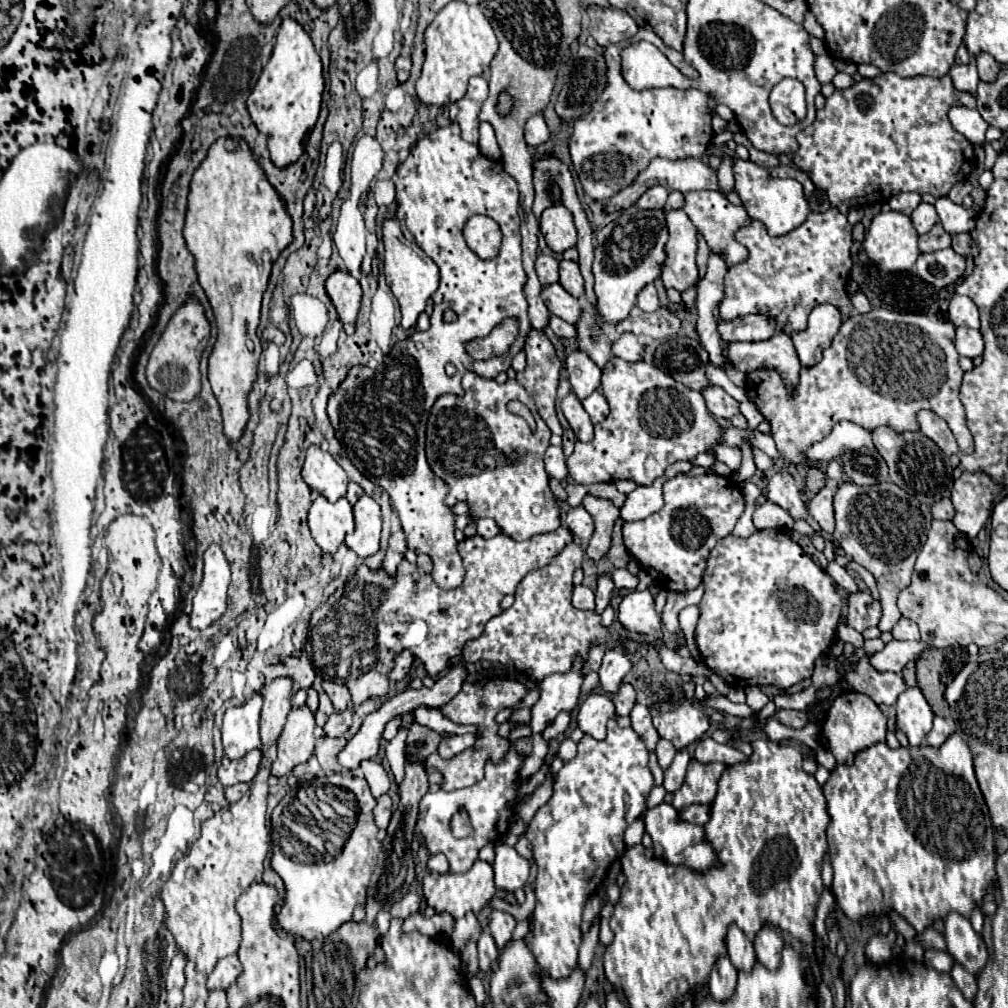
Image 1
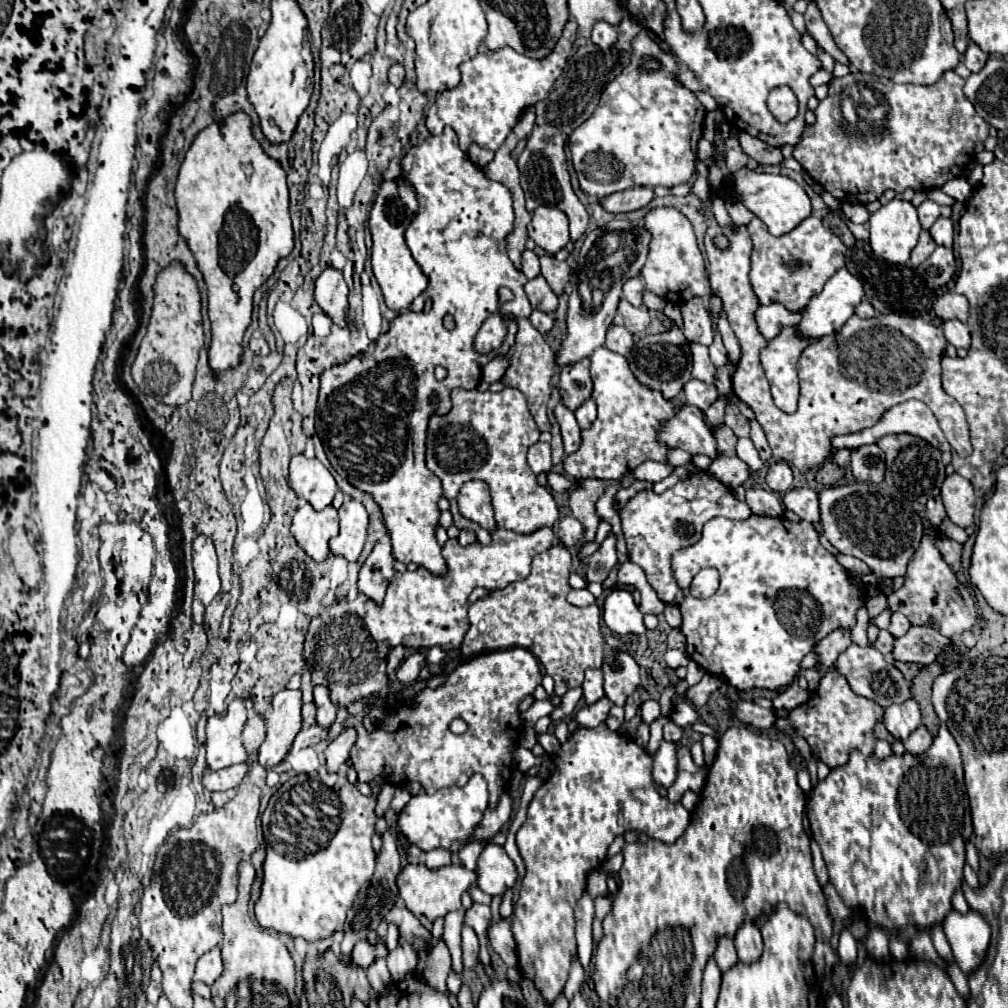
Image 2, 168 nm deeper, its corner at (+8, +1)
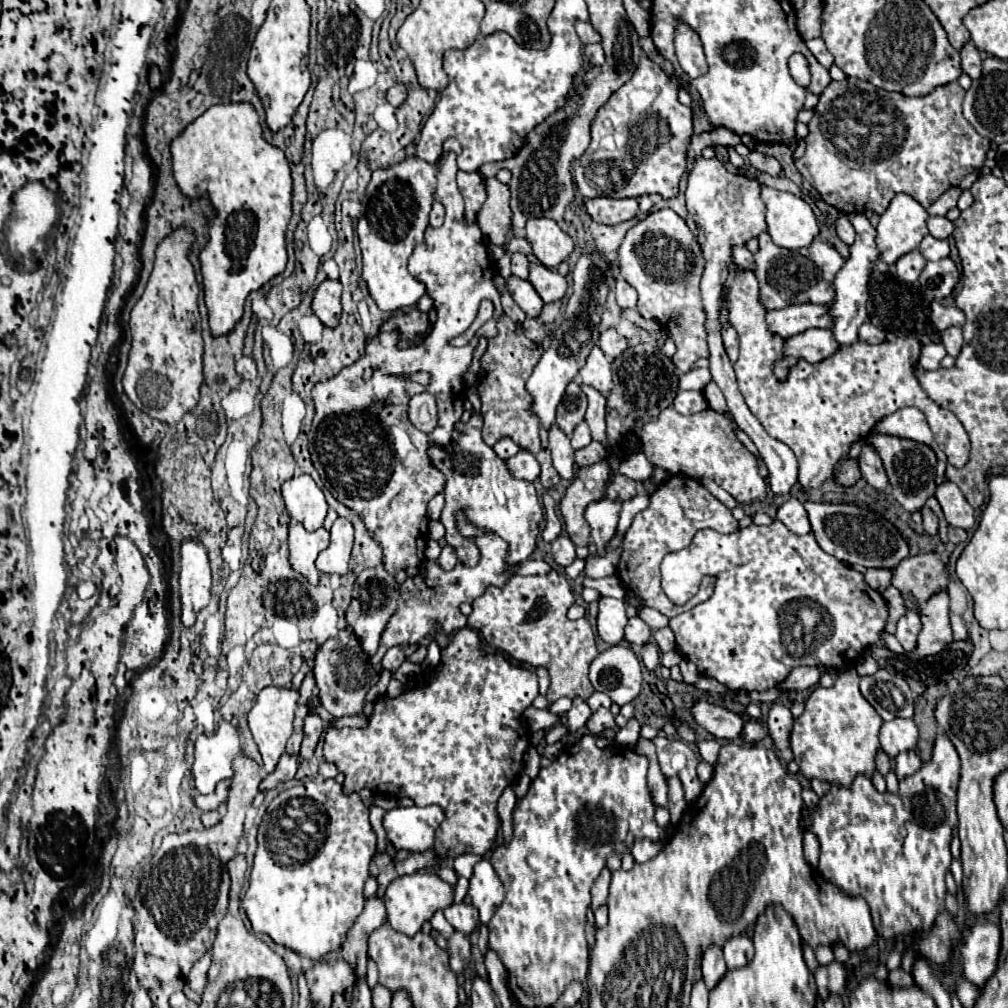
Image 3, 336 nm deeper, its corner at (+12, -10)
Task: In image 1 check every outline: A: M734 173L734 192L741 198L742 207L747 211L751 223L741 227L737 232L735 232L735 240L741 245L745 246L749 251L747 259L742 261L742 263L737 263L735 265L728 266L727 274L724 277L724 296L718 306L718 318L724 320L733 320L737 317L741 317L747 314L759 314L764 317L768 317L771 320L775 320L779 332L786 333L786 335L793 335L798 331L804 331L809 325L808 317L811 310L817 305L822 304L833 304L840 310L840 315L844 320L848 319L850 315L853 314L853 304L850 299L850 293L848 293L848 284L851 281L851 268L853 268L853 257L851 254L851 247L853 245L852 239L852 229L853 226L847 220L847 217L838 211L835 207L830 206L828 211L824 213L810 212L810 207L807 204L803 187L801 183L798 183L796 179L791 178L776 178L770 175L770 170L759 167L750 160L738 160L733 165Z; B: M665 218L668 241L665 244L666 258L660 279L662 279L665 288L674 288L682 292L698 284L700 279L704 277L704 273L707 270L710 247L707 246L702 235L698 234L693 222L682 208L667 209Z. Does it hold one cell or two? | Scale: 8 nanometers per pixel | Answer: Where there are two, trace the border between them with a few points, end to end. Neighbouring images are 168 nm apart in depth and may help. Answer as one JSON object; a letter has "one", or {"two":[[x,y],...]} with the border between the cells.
{"A":{"two":[[810,212],[800,224],[779,236],[772,236],[758,220],[752,220]]},"B":{"two":[[698,234],[695,263],[699,280]]}}

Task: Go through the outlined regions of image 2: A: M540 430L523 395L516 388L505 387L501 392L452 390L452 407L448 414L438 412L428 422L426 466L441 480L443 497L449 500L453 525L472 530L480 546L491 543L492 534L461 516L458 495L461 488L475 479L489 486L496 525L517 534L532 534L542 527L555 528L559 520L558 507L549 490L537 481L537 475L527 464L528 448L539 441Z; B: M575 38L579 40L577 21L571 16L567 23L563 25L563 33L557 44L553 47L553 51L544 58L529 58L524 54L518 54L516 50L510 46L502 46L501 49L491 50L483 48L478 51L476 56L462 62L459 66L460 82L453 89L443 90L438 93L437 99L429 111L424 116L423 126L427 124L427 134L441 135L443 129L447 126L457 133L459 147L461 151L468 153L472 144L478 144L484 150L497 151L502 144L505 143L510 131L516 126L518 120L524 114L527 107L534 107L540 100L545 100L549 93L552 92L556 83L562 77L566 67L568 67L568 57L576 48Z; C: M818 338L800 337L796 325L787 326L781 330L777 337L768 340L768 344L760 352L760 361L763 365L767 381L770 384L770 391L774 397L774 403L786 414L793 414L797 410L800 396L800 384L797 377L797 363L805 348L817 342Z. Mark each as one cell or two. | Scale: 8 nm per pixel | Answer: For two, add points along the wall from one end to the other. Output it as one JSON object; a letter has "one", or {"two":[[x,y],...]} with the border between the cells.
{"A":"one","B":"one","C":"one"}

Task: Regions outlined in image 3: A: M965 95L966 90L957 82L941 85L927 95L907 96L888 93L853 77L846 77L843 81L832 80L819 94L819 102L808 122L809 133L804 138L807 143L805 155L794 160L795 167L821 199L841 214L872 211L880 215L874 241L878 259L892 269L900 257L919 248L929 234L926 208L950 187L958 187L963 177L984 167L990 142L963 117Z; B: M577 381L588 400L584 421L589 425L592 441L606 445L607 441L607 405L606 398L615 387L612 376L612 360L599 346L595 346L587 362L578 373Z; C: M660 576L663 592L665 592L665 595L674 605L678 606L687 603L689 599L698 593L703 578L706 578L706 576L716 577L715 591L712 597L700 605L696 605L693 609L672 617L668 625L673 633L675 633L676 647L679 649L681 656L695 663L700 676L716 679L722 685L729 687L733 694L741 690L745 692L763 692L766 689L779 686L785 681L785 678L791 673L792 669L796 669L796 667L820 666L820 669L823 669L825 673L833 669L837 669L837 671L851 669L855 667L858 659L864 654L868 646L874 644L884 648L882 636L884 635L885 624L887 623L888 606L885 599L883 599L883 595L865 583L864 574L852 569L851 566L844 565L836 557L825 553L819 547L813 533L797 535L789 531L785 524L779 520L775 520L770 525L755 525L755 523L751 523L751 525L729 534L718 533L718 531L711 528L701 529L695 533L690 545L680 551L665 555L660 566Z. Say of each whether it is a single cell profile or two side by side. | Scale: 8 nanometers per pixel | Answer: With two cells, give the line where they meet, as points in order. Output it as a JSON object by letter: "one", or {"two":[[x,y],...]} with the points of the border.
{"A":{"two":[[925,208],[912,196],[900,192],[888,204],[888,207],[880,216]]},"B":{"two":[[580,384],[595,388],[605,398]]},"C":"one"}

